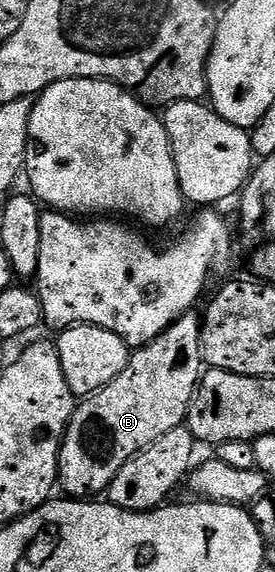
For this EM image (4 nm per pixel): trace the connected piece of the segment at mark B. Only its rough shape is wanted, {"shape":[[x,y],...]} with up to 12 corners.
{"shape":[[180,316],[77,403],[58,484],[114,474],[188,419],[202,320]]}

